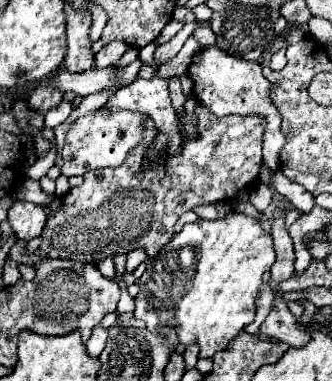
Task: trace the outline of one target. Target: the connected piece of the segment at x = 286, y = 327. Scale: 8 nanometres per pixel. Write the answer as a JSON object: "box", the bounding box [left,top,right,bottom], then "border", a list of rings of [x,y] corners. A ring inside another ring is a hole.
{"box":[259,293,311,347],"border":[[[283,293],[275,295],[275,303],[271,307],[271,313],[267,315],[263,325],[259,327],[259,333],[269,339],[283,341],[291,347],[303,347],[311,341],[309,331],[305,327],[299,327],[297,317],[287,309],[287,305],[283,301]]]}

